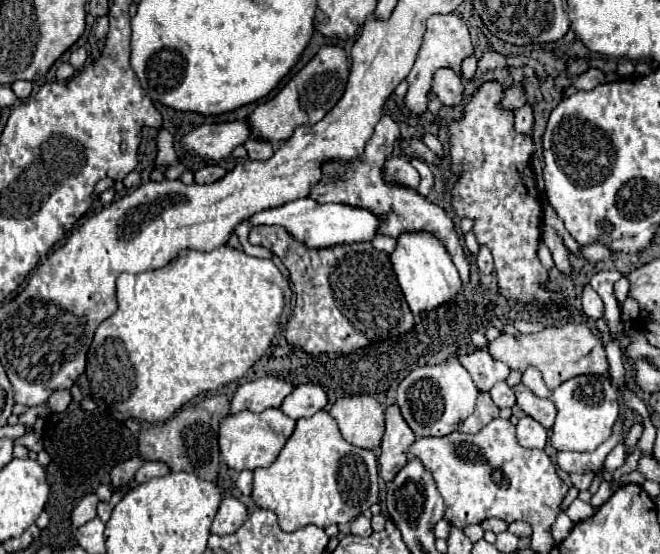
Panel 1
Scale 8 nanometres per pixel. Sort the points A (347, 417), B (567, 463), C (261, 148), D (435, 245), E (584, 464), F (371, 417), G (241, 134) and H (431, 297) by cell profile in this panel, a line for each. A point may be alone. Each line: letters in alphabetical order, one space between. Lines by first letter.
A F
B E
C
D H
G

